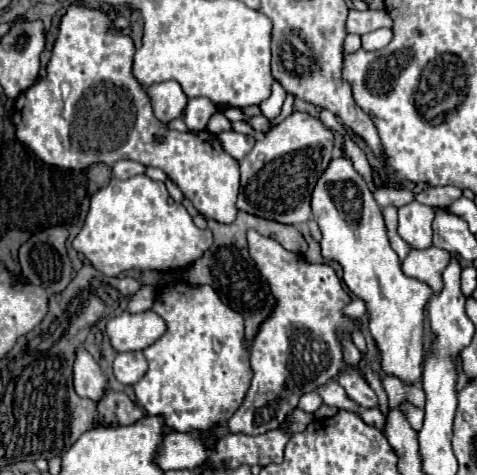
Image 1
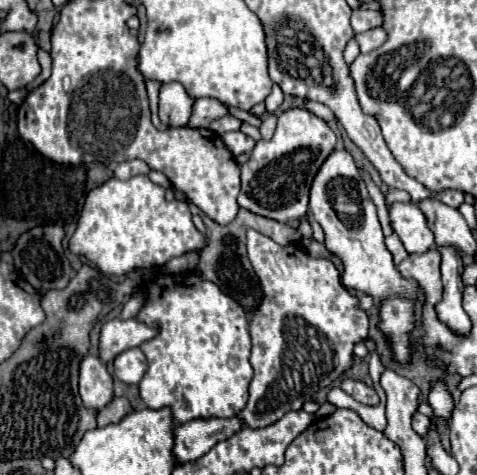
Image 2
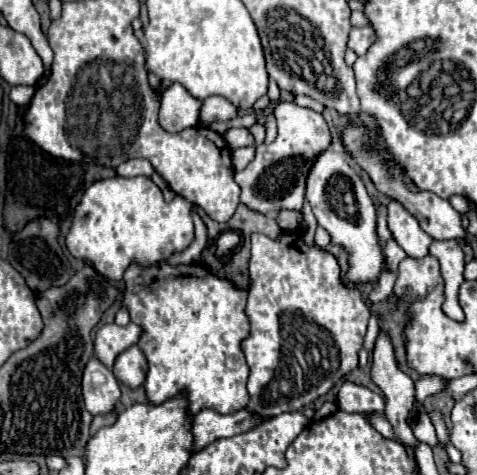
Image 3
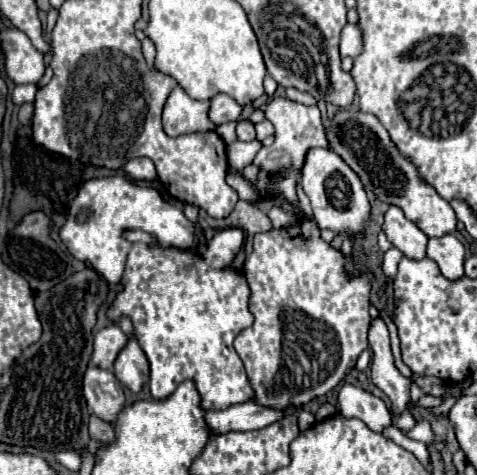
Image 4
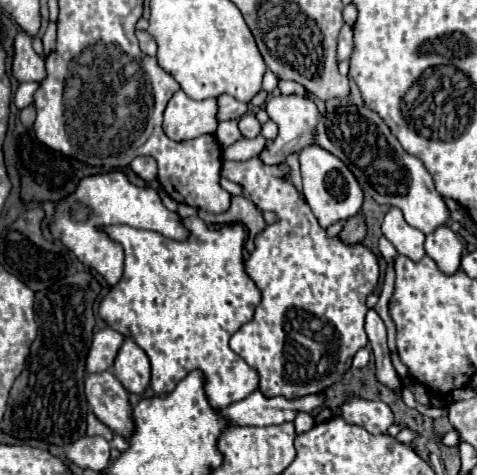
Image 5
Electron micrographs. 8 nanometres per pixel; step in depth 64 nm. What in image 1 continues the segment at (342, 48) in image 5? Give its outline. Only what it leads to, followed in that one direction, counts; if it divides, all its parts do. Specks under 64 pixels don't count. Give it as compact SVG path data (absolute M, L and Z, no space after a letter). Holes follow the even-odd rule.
M378 28L374 32L368 32L362 36L362 48L366 50L380 50L392 40L392 30L390 28Z

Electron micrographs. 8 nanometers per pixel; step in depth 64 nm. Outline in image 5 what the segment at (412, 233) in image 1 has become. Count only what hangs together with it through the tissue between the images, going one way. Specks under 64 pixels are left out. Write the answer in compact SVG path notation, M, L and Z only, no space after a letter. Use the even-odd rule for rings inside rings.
M390 208L382 222L382 234L394 244L398 254L408 256L410 260L418 262L424 252L424 234L418 228L412 228L398 208Z

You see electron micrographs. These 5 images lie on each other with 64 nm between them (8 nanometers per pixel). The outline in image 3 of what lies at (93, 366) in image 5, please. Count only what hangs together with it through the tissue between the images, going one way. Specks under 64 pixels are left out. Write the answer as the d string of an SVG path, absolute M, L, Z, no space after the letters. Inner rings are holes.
M116 322L104 324L96 332L96 340L94 340L94 350L96 350L98 360L106 368L112 368L116 356L124 352L126 348L138 344L140 336L142 336L142 328L136 326L134 322L130 322L128 326L118 326Z

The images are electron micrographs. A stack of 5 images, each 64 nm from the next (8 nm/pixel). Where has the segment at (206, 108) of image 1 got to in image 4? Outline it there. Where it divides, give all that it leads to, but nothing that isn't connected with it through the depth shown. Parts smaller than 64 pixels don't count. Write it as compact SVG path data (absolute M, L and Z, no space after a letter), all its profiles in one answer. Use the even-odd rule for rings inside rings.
M216 94L214 98L210 98L210 110L208 110L208 118L220 126L226 122L234 122L238 120L242 114L242 106L236 104L236 100L232 100L226 94Z

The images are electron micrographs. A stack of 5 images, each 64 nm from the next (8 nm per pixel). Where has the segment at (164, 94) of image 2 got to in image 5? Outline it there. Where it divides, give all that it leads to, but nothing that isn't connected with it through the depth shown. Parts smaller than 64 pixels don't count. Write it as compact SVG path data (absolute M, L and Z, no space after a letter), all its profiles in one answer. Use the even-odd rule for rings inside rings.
M178 90L164 110L164 132L170 140L190 140L202 134L214 134L216 126L214 98L198 102Z

